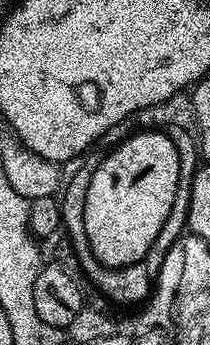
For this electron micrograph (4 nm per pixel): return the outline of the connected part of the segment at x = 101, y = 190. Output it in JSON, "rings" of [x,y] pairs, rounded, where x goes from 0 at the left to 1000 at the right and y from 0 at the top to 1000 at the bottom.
{"rings":[[[729,371],[633,386],[510,443],[476,472],[452,472],[438,519],[400,557],[400,670],[476,768],[624,777],[710,745],[714,707],[733,707],[752,672],[771,672],[771,649],[790,649],[790,626],[810,626],[810,603],[829,603],[829,568],[848,557],[848,441],[795,386]]]}

